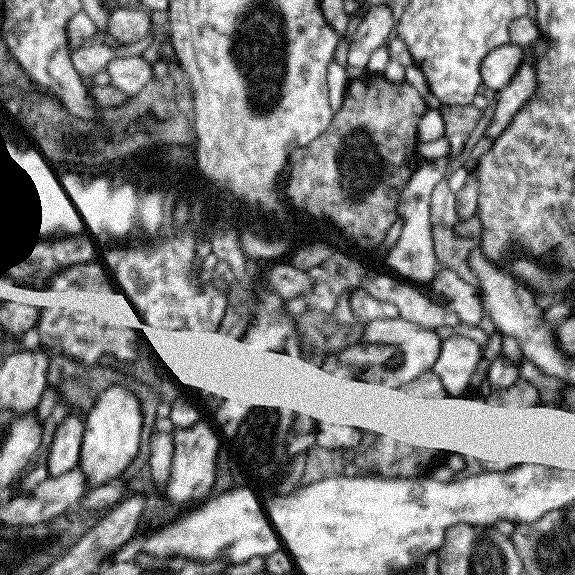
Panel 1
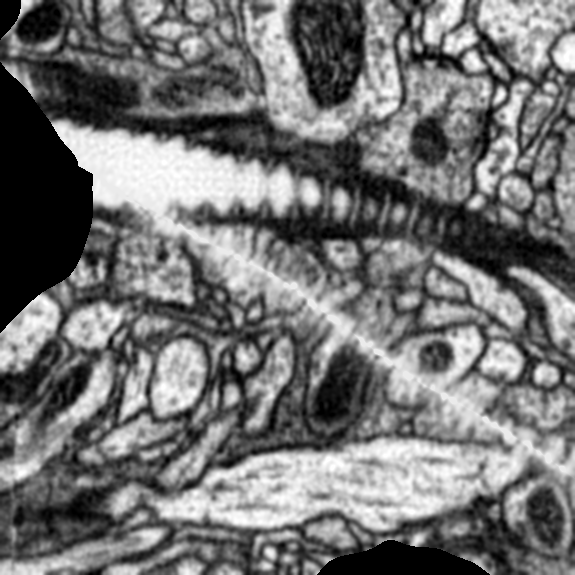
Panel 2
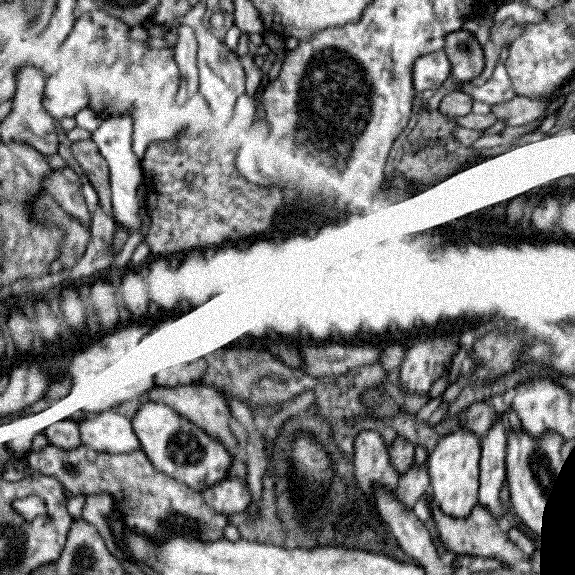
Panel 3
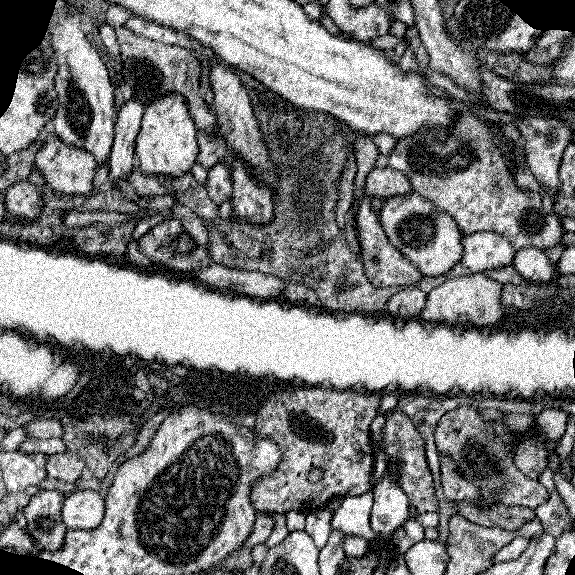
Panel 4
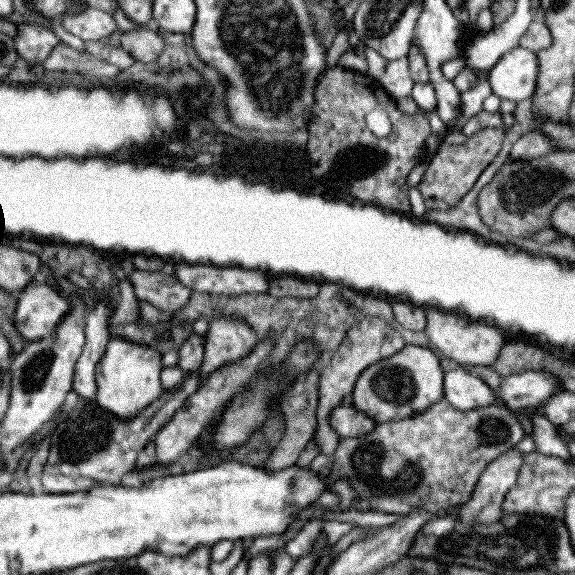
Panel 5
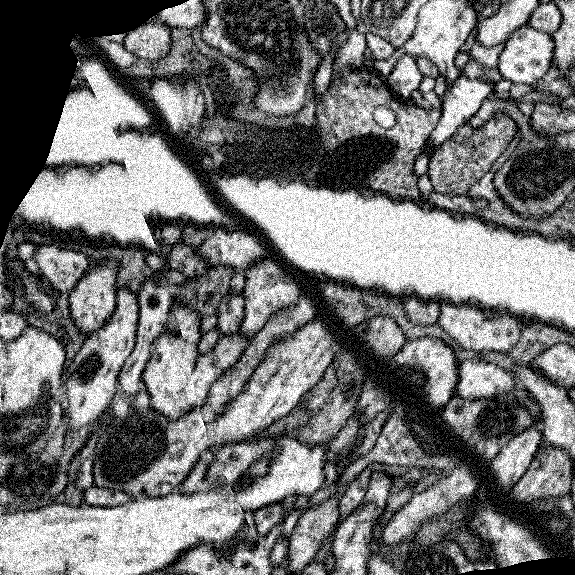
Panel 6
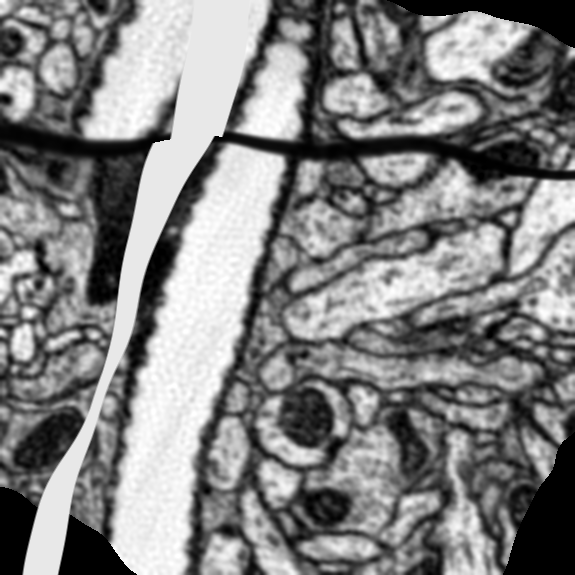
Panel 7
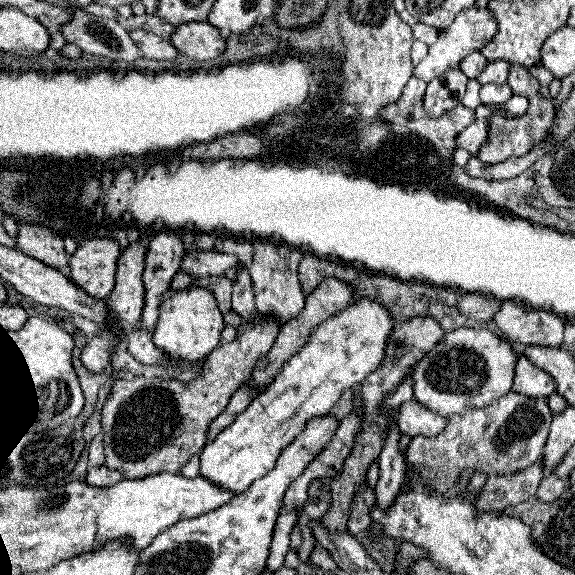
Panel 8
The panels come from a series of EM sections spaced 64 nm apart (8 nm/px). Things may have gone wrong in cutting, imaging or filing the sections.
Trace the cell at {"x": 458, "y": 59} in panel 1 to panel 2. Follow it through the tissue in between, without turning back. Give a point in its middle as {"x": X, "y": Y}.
{"x": 522, "y": 17}

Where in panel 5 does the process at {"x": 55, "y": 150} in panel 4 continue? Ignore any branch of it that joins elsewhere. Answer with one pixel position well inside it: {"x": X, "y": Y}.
{"x": 41, "y": 308}

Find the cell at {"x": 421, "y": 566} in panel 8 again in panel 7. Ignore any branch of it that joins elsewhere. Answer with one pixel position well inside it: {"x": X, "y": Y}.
{"x": 491, "y": 494}

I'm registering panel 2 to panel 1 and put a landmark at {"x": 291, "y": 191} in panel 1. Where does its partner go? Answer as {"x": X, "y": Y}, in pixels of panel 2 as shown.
{"x": 363, "y": 172}

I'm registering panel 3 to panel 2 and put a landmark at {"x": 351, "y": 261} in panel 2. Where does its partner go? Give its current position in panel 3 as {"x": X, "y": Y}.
{"x": 301, "y": 368}

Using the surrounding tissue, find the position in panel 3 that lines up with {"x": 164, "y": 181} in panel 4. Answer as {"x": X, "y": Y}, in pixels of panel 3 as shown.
{"x": 450, "y": 421}

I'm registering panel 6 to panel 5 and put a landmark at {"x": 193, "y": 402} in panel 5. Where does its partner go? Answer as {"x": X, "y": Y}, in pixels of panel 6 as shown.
{"x": 229, "y": 375}

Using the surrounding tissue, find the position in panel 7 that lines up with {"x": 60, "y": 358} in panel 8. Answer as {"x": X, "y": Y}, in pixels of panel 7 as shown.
{"x": 470, "y": 73}

